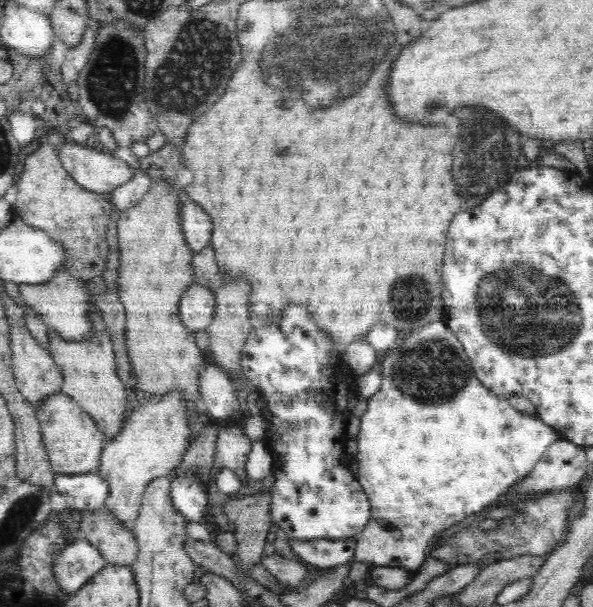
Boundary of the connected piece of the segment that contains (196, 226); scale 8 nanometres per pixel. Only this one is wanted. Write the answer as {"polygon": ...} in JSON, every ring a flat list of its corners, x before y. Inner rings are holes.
{"polygon":[[188,195,181,196,180,224,183,237,187,245,195,252,201,251,209,245,212,234,212,220,210,216,194,202,188,200]]}

